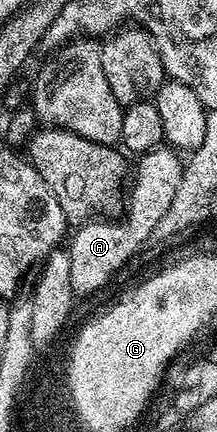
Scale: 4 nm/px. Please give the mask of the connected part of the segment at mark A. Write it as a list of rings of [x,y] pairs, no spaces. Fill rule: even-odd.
[[[161,145],[139,156],[135,162],[130,190],[126,195],[126,206],[122,211],[124,219],[109,221],[104,217],[93,218],[89,222],[79,224],[67,240],[70,285],[76,297],[92,297],[97,294],[95,291],[102,290],[104,286],[107,288],[112,282],[114,273],[118,273],[118,269],[122,269],[124,264],[130,261],[130,257],[137,255],[140,248],[148,242],[150,233],[154,233],[154,225],[162,221],[166,209],[170,209],[170,201],[174,201],[178,181],[182,181],[184,172],[181,156],[172,147]]]

